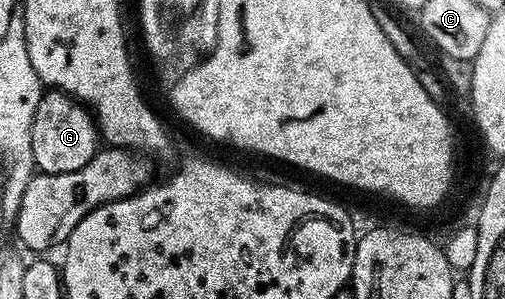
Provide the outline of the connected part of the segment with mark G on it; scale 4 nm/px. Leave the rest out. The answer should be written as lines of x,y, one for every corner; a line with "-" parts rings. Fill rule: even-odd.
57,90
43,91
36,118
32,118
34,166
42,174
68,174
80,170
100,148
100,133
93,111
81,100

